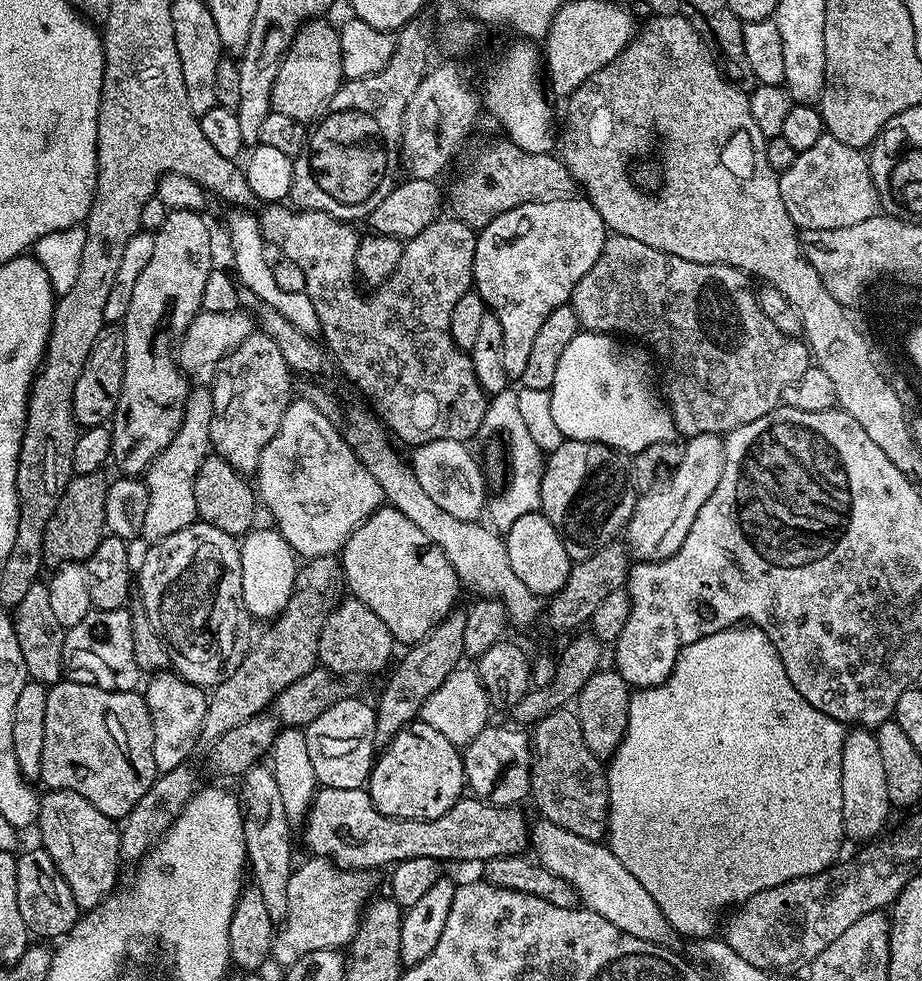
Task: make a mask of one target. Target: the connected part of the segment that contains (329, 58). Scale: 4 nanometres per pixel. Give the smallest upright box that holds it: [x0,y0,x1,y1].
[272,18,344,121]

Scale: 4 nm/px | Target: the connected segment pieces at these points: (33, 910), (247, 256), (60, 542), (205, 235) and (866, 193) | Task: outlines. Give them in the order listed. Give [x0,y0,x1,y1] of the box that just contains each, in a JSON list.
[[16,846,78,938],[226,208,320,336],[44,471,110,566],[110,210,214,478],[779,134,878,230]]

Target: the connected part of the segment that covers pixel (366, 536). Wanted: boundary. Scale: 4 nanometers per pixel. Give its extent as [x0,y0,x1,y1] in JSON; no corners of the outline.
[342,506,462,646]

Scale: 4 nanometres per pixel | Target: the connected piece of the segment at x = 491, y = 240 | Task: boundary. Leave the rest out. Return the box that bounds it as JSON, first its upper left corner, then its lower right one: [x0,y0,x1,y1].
[472,194,606,378]

